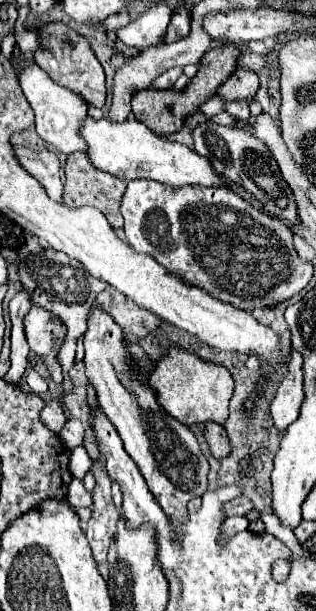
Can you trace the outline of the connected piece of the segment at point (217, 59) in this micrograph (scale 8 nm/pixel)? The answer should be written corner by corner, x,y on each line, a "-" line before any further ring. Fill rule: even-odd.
222,44
222,46
210,48
204,54
204,58
200,60
200,66
198,66
198,74
190,80
190,84
184,90
180,90
180,92
174,92
174,90
154,90
154,88
138,90
132,96
132,112
134,112
136,120
146,124
158,136
166,136
166,134
172,134
172,132
180,130
180,126
184,124
184,118
188,114
194,114
198,110
200,102
204,102
210,96
214,96
216,86
220,82
228,80
228,76
236,70
238,58
240,58
240,50
234,44

